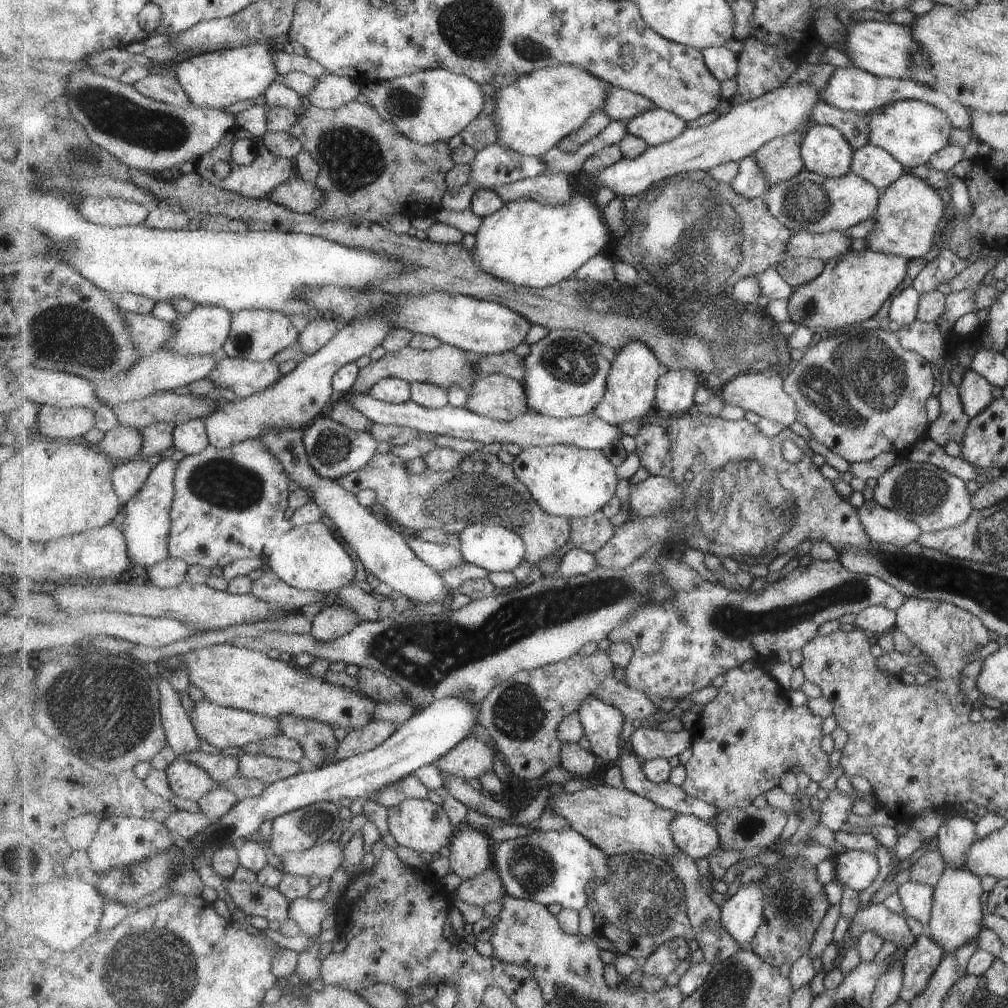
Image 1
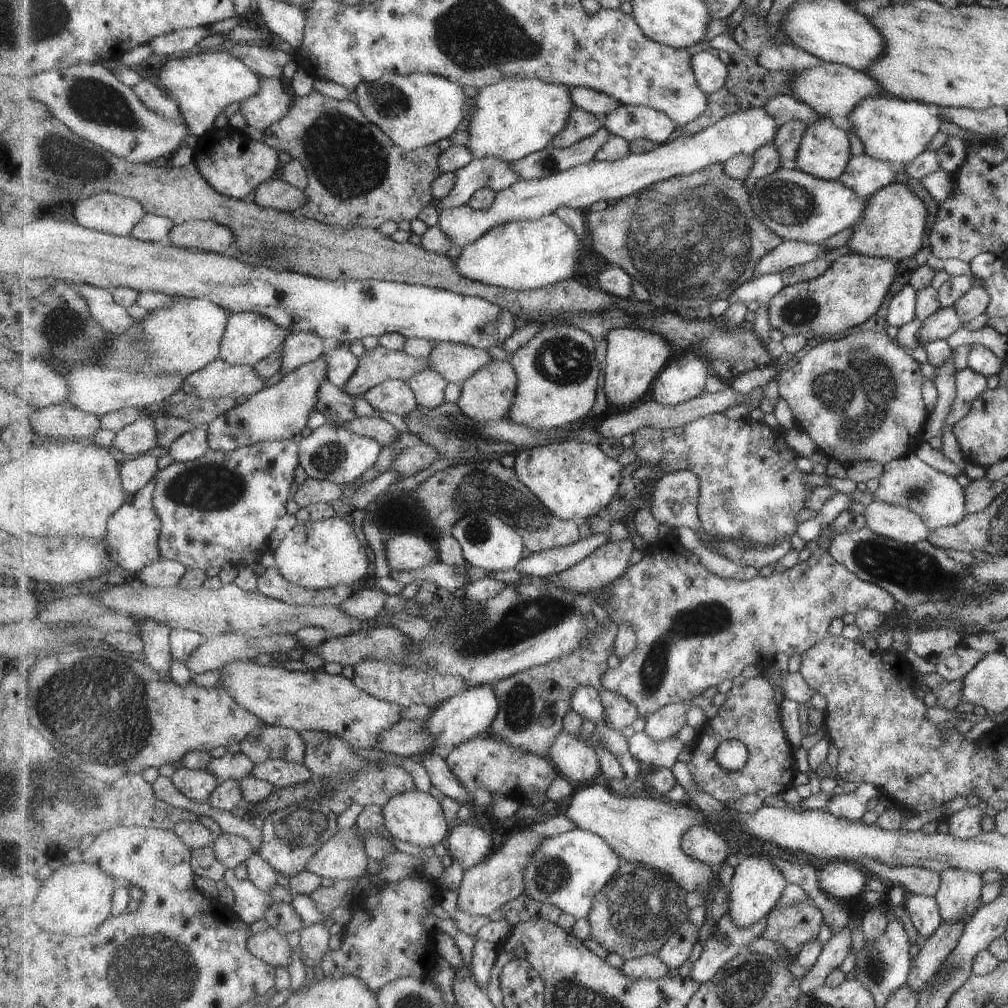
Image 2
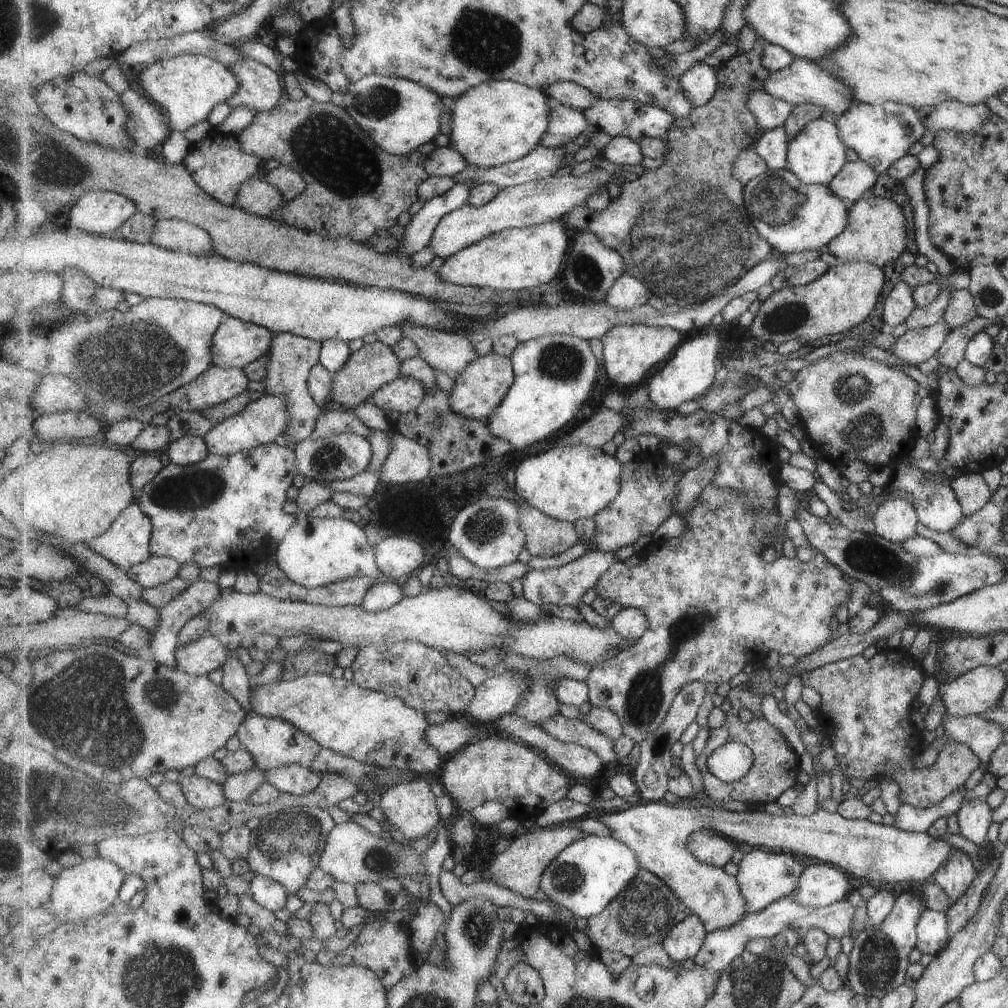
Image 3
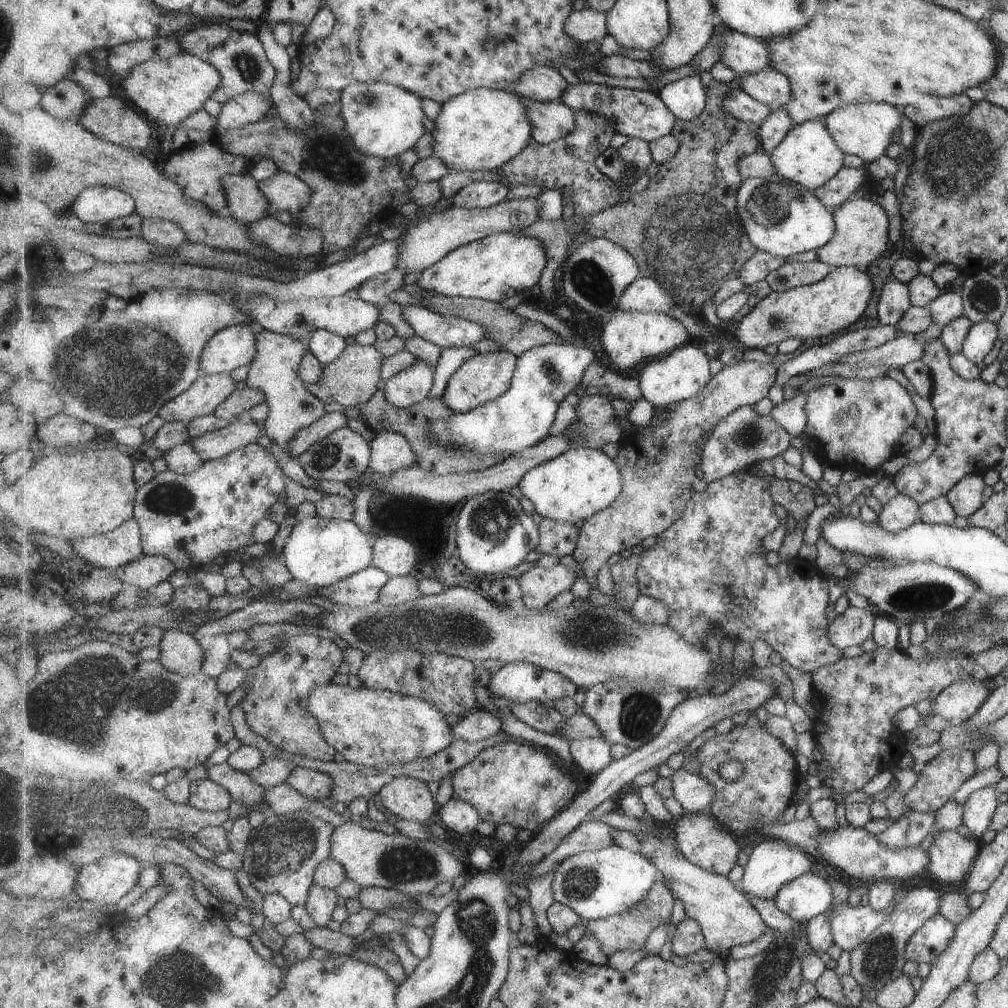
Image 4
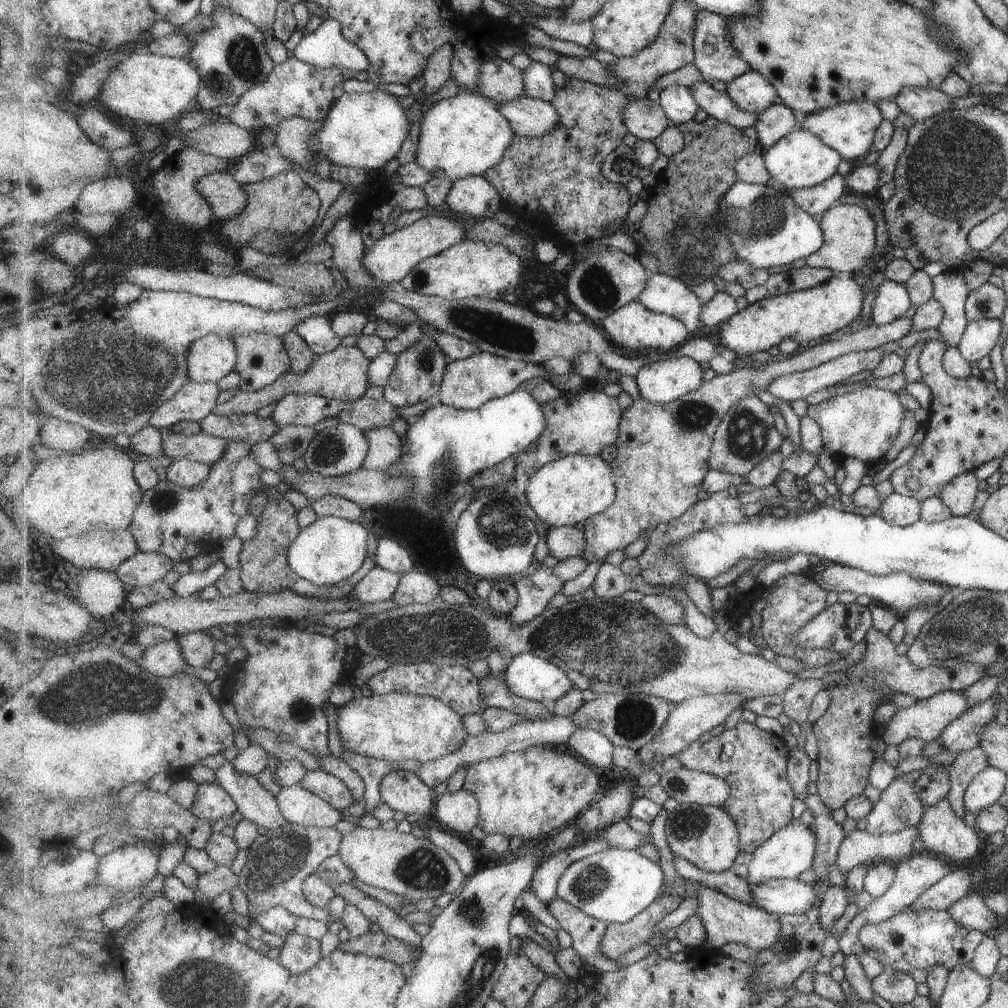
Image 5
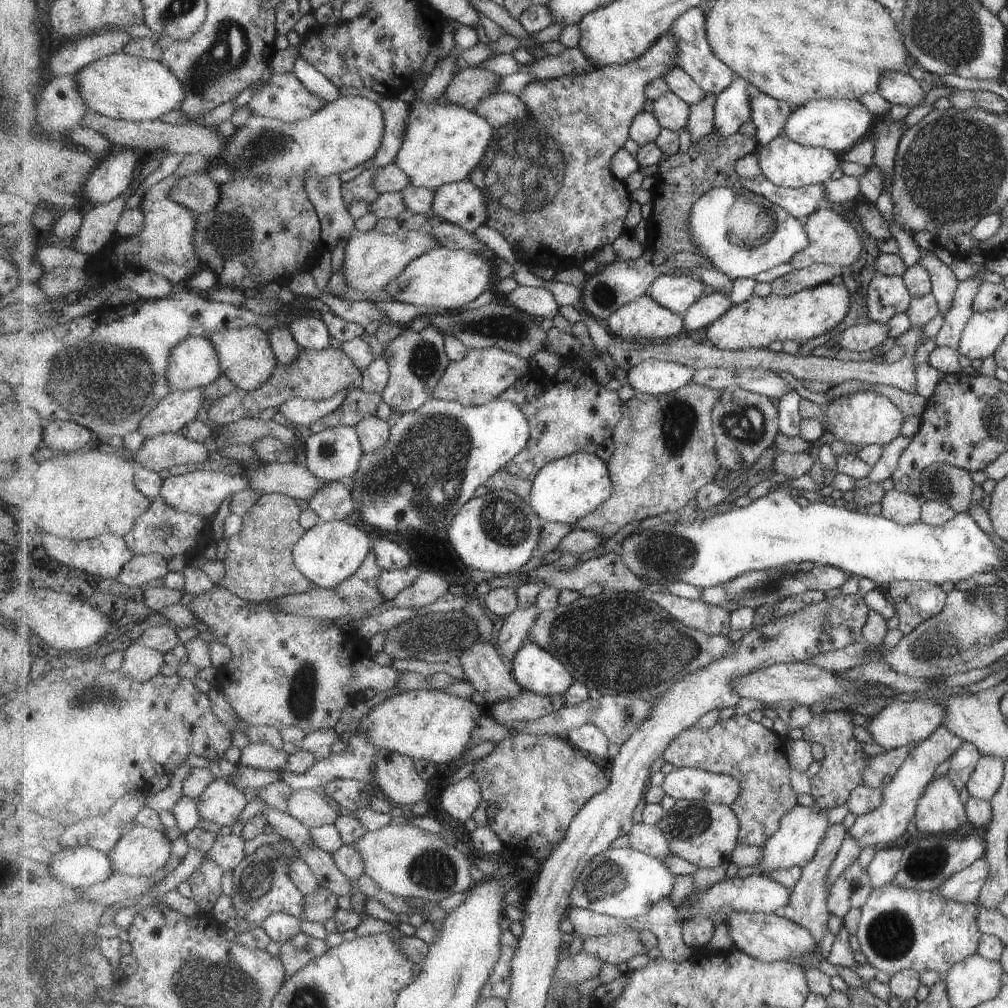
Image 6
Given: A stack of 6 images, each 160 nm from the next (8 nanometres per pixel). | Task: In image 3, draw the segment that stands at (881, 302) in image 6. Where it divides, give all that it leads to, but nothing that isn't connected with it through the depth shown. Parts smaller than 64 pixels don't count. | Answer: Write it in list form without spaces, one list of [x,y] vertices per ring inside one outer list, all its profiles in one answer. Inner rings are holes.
[[[899,279],[884,300],[882,319],[889,326],[894,327],[897,324],[901,324],[915,307],[912,286]]]

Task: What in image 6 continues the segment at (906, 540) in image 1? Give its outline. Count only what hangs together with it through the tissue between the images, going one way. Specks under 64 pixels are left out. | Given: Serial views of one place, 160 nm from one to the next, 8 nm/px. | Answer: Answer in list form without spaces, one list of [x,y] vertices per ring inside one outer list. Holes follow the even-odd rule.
[[[890,488],[884,492],[880,504],[880,516],[899,525],[914,524],[919,520],[920,502],[916,496],[911,496],[907,492],[897,492]]]

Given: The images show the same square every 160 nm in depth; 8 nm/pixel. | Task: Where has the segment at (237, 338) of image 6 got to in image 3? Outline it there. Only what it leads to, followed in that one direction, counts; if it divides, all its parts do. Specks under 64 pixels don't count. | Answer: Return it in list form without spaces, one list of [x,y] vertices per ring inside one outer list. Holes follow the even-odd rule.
[[[277,333],[269,350],[267,374],[263,380],[265,391],[272,395],[286,397],[290,421],[284,434],[291,436],[297,444],[312,436],[316,422],[323,413],[308,386],[311,369],[320,362],[321,347],[321,341],[300,337],[293,333]]]

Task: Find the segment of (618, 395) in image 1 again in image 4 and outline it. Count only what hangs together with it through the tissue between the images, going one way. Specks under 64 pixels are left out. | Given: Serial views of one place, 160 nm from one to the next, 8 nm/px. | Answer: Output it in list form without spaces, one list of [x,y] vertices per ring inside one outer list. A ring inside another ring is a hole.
[[[617,311],[605,323],[602,334],[602,345],[612,364],[617,366],[620,372],[629,373],[635,366],[649,358],[657,358],[655,354],[667,354],[689,342],[689,330],[671,316],[665,313],[643,311]]]

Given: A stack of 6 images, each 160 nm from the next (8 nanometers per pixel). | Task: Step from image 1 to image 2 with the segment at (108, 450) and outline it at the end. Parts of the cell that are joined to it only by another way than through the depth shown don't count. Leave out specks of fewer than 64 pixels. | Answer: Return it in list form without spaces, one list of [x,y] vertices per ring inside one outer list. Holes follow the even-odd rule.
[[[155,417],[139,419],[126,426],[125,429],[118,431],[112,446],[123,454],[129,454],[129,456],[142,455],[149,452],[151,448],[159,446]]]

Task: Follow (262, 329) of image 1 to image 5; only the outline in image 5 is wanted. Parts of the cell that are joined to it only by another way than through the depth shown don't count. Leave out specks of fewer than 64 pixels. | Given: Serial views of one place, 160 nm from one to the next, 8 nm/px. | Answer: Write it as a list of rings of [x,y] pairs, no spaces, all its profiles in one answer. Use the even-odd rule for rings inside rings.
[[[208,334],[196,340],[188,354],[191,381],[218,383],[236,369],[238,350],[233,337]]]

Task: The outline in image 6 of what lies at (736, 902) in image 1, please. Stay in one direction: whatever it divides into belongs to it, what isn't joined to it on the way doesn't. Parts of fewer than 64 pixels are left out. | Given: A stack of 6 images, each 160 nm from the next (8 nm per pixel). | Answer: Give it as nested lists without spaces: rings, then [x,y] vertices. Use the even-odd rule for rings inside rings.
[[[800,803],[794,810],[782,819],[782,825],[779,830],[773,834],[772,838],[763,847],[763,860],[759,862],[757,871],[768,872],[772,870],[780,870],[791,868],[792,866],[801,869],[815,857],[821,842],[823,834],[826,834],[828,823],[823,809],[817,807],[809,807]]]

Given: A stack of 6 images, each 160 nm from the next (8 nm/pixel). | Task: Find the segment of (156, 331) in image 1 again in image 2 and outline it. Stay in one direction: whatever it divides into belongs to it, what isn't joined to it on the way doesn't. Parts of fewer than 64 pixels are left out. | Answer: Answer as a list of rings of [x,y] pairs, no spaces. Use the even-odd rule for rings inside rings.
[[[79,283],[74,286],[89,303],[89,314],[101,323],[109,334],[123,334],[129,327],[138,325],[135,318],[129,316],[127,307],[121,306],[115,299],[112,290],[89,283]]]

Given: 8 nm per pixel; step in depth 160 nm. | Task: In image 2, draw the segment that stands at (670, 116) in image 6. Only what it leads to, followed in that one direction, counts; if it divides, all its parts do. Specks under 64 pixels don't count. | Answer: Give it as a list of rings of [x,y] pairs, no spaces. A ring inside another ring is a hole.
[[[711,51],[697,53],[692,60],[696,79],[699,88],[707,94],[717,92],[725,83],[728,77],[728,58],[719,53],[711,54]]]

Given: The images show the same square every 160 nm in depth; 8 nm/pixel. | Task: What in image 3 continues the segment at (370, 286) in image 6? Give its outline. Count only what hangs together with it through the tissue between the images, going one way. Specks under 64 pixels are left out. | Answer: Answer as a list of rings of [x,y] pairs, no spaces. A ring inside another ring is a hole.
[[[592,167],[591,170],[586,170],[580,178],[575,178],[565,171],[546,179],[502,189],[497,197],[482,207],[465,203],[440,220],[428,246],[438,257],[448,259],[451,255],[457,254],[460,250],[492,234],[507,229],[532,227],[559,220],[575,207],[585,205],[586,198],[590,197],[590,194],[595,192],[599,186],[607,185],[608,182],[618,182],[620,171],[621,169],[618,169],[617,173],[611,174],[607,170]]]

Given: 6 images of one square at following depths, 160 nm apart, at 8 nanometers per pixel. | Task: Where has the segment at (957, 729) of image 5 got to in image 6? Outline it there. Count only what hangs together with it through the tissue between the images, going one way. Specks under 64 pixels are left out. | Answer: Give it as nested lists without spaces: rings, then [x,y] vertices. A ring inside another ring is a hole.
[[[940,725],[929,738],[914,744],[909,756],[901,762],[901,766],[892,775],[891,782],[881,785],[881,804],[869,813],[857,816],[853,825],[846,830],[846,834],[851,834],[853,842],[864,848],[896,842],[897,838],[900,838],[906,831],[907,824],[913,819],[919,796],[923,796],[923,790],[934,779],[935,767],[950,758],[962,742],[961,738],[954,736],[945,726]]]

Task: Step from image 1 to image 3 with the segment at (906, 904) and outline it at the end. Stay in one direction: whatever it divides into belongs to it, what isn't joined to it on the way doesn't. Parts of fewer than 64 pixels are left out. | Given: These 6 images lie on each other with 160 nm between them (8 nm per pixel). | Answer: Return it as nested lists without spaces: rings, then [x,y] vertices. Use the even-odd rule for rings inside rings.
[[[922,908],[915,925],[915,947],[922,953],[935,956],[945,948],[948,942],[948,922],[942,912]]]

